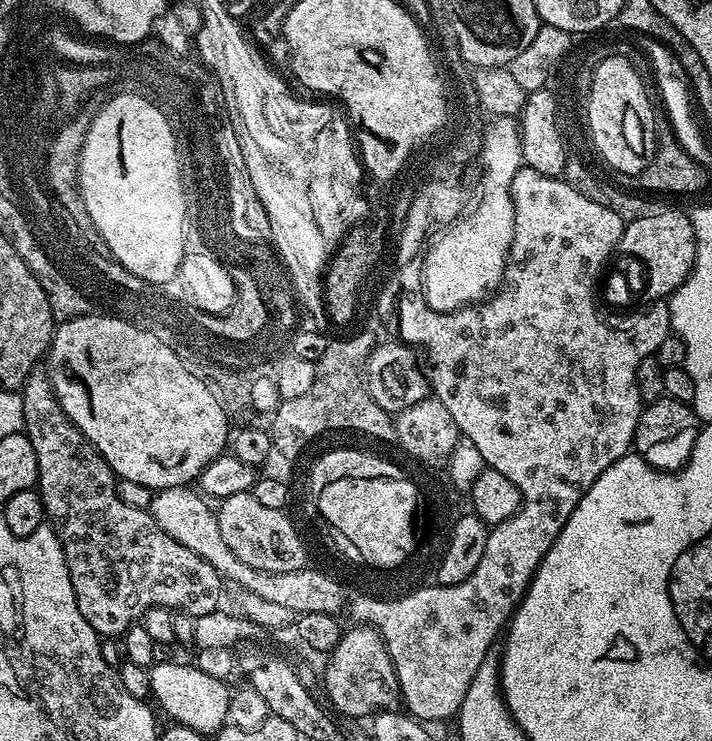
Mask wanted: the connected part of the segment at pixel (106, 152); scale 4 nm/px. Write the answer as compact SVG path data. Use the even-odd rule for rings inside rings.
M120 92L116 97L105 99L101 104L99 112L93 117L88 126L88 133L84 139L84 145L80 151L80 167L78 169L78 187L80 189L80 197L84 200L86 210L90 214L90 218L94 222L94 226L98 230L98 234L106 242L106 246L112 252L114 259L120 263L126 270L130 270L130 274L134 274L140 282L148 286L161 286L160 284L168 284L177 279L180 274L180 263L186 256L183 244L183 215L186 214L186 198L183 197L183 188L181 183L176 183L175 163L172 161L170 154L170 137L168 131L162 125L162 115L149 102L137 102L131 94Z

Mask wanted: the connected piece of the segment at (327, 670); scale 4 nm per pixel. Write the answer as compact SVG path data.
M352 626L341 635L340 640L327 655L325 668L322 668L322 688L328 696L327 703L331 704L344 716L371 717L377 712L395 709L401 703L400 687L396 678L396 671L392 666L392 659L384 649L384 640L379 632L367 626Z

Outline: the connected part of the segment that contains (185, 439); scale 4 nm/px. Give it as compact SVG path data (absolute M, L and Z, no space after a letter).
M76 316L72 320L62 320L55 325L52 342L48 345L46 353L46 364L47 360L46 371L52 383L56 401L62 406L62 410L68 415L70 422L74 422L74 426L84 435L85 440L100 453L100 456L120 480L138 482L138 486L146 486L150 490L188 486L199 481L200 472L206 465L215 456L221 455L225 451L230 431L230 419L223 406L214 400L214 395L197 378L193 369L181 360L172 349L172 345L159 341L153 331L143 329L141 332L137 332L126 324L117 323L116 320L79 320Z

